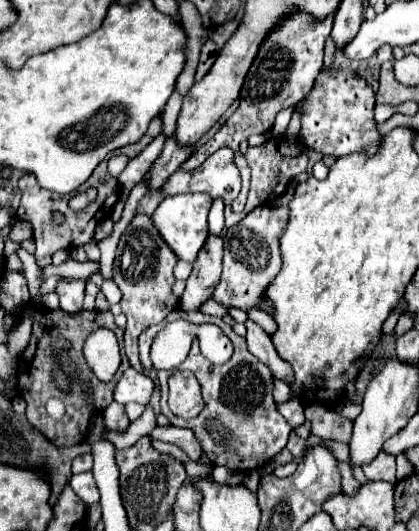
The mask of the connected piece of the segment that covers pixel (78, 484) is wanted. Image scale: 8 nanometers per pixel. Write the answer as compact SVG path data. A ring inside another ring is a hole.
M90 471L88 473L80 473L80 475L72 475L70 487L84 501L84 505L94 505L94 503L100 501L100 493L96 489L96 481L94 481Z

